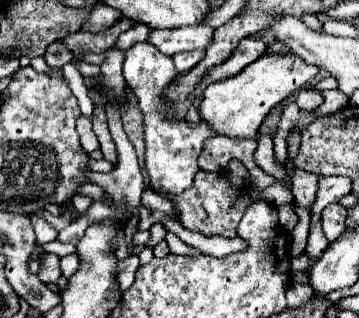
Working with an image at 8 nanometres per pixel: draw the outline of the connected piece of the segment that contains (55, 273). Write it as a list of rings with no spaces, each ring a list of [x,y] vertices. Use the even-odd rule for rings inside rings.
[[[43,254],[41,270],[39,270],[39,278],[41,278],[43,282],[57,282],[57,280],[61,278],[59,256],[55,256],[55,254]]]

